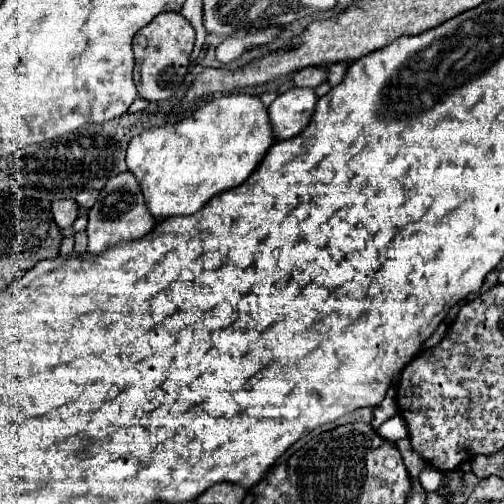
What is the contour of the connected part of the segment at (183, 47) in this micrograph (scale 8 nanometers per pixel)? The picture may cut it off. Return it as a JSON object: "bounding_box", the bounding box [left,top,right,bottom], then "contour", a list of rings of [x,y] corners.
{"bounding_box":[133,13,195,101],"contour":[[[161,13],[141,31],[137,31],[133,47],[137,53],[143,55],[143,59],[137,61],[137,69],[133,77],[135,77],[139,97],[147,101],[163,101],[179,89],[187,73],[193,41],[195,41],[195,31],[191,23],[179,13]]]}

